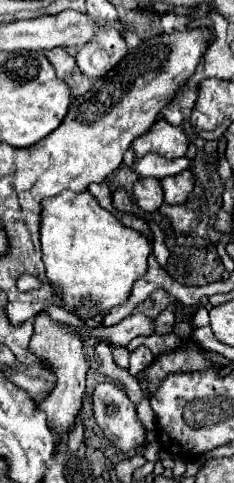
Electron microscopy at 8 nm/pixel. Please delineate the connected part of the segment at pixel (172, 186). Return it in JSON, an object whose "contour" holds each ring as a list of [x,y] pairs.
{"contour":[[[184,170],[176,176],[168,176],[164,180],[160,180],[162,190],[164,190],[164,202],[166,204],[184,204],[194,190],[194,178],[190,170]]]}

